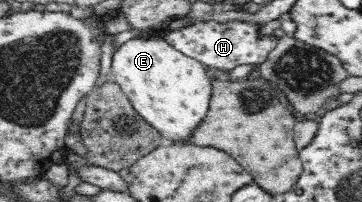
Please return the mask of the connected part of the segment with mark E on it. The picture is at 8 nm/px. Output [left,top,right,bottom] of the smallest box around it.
[113,37,212,147]

